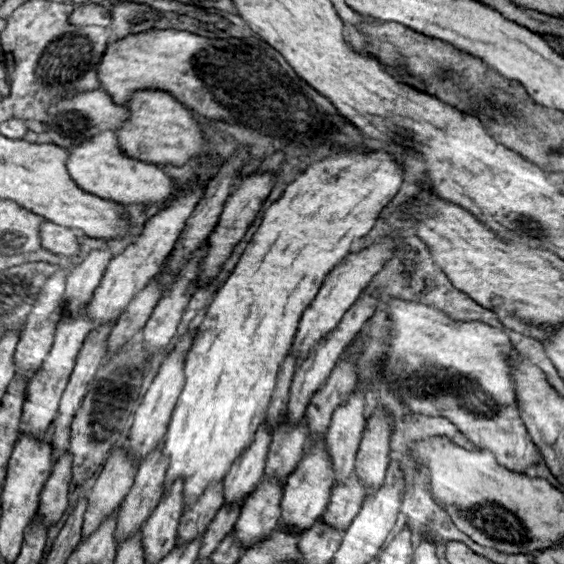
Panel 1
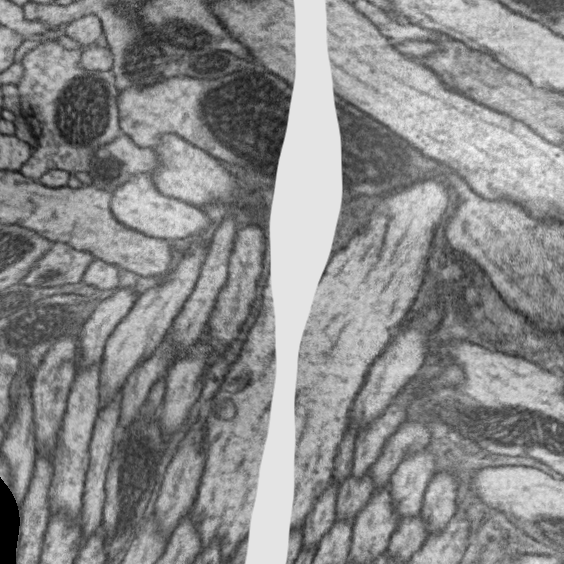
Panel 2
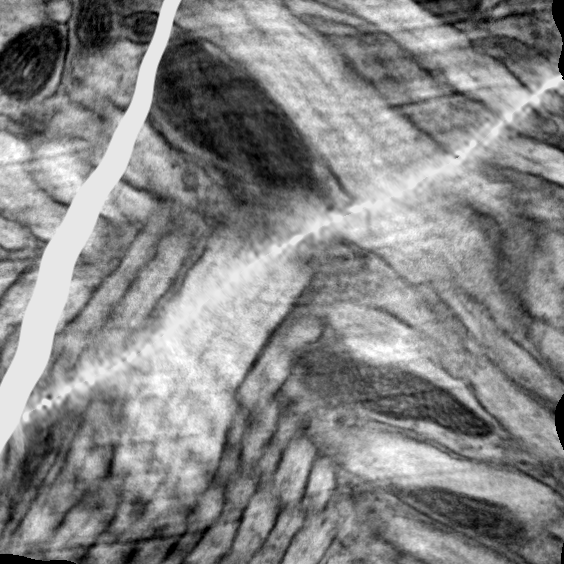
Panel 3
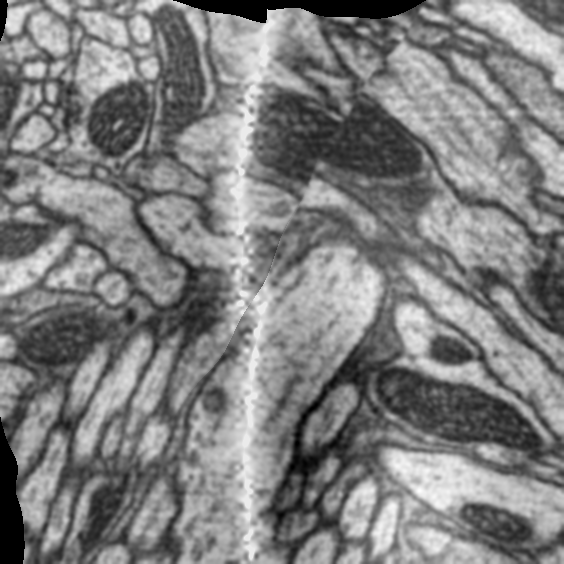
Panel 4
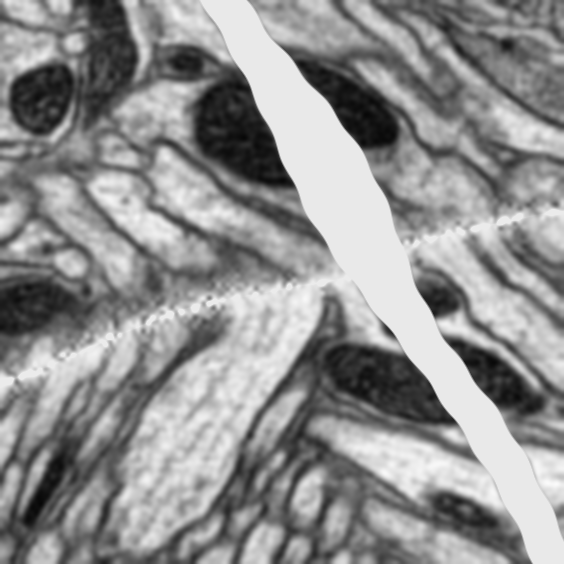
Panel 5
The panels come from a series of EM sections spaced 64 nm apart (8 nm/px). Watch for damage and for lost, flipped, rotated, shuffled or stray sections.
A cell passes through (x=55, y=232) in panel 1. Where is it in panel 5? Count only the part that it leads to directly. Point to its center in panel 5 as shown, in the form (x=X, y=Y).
(x=72, y=263)

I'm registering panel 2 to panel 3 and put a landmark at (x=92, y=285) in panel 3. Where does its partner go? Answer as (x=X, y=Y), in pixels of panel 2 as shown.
(x=169, y=312)

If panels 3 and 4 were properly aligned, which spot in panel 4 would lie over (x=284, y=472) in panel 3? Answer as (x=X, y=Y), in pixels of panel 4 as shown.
(x=354, y=499)

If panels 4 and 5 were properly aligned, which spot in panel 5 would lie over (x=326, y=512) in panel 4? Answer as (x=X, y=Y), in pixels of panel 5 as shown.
(x=277, y=491)

